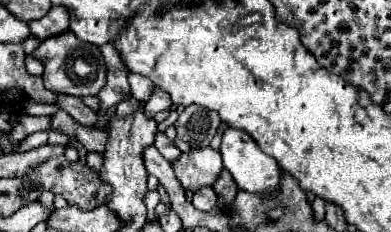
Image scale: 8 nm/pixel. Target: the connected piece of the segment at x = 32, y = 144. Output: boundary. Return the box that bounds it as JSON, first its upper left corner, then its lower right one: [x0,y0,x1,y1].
[19,132,47,152]

